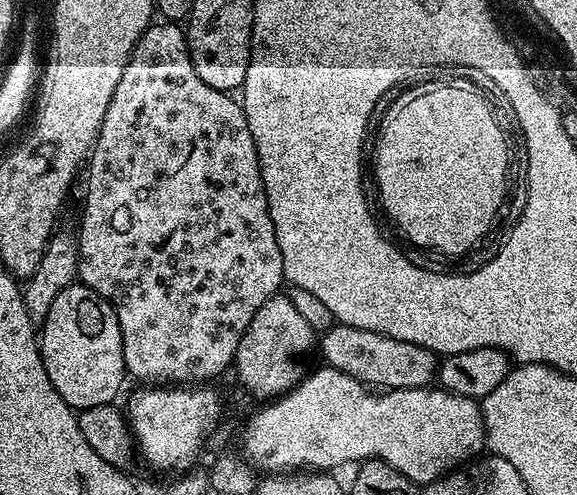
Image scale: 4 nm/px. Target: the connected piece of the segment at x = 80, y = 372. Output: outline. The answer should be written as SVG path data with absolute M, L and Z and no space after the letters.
M73 283L54 299L38 333L40 354L54 391L71 409L102 407L117 400L126 378L123 338L114 307L98 291Z

